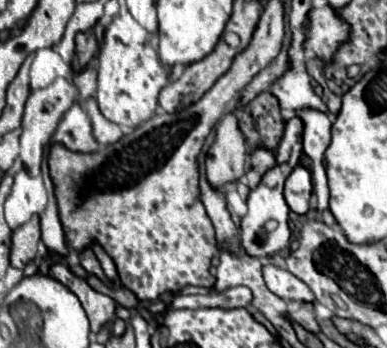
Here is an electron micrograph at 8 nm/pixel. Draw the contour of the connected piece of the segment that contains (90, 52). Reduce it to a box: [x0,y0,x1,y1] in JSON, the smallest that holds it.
[75,31,99,67]

